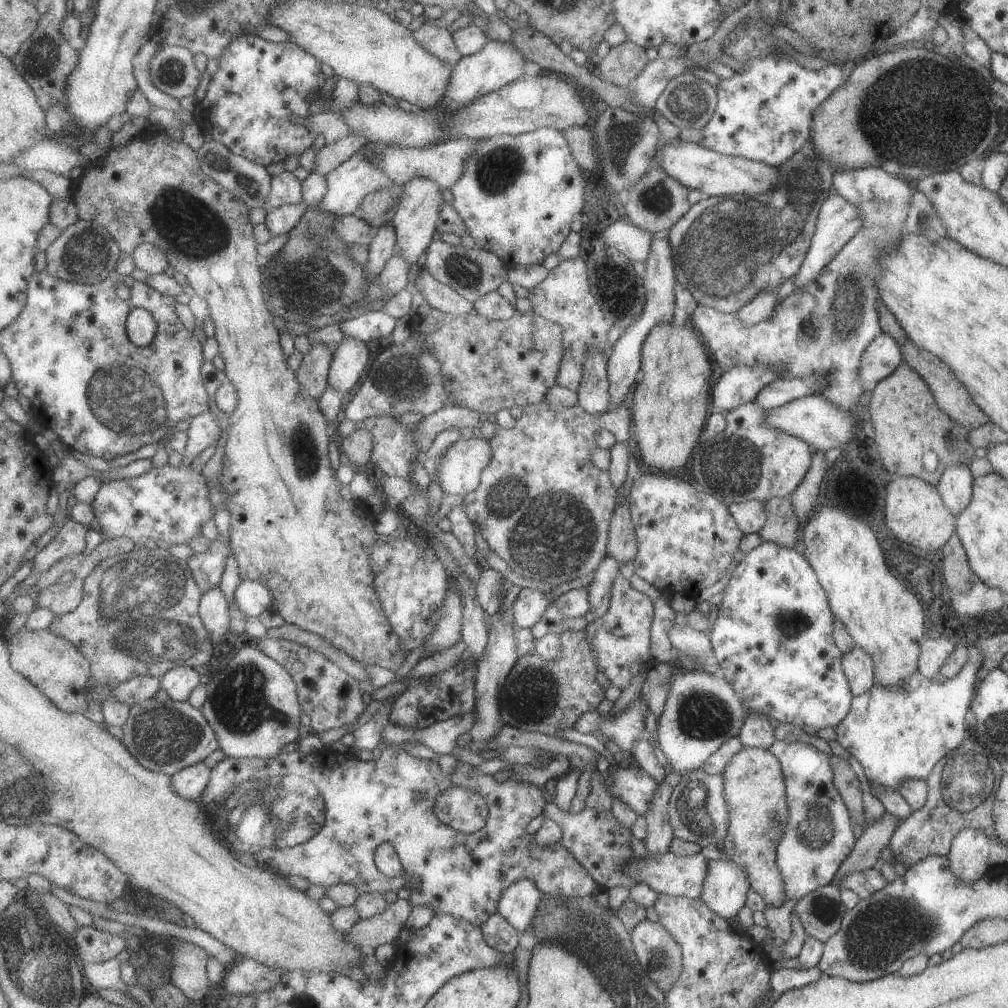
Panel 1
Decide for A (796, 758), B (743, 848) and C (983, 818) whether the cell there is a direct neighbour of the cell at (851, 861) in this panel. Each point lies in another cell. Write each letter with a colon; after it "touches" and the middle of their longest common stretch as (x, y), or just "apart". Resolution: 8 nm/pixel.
A: touches (844, 859)
B: apart
C: touches (892, 832)

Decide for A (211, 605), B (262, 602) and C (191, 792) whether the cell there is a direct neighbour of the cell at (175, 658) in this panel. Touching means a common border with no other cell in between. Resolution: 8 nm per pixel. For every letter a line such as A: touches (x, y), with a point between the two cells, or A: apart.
A: touches (202, 618)
B: apart
C: apart

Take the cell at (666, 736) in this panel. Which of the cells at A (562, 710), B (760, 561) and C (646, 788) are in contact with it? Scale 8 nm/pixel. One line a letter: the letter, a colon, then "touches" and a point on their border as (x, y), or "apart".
A: apart
B: touches (734, 691)
C: apart

